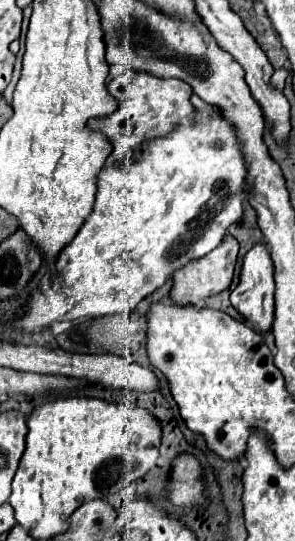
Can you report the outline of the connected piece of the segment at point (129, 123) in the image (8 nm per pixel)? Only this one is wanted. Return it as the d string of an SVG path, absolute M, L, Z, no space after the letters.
M125 70L121 76L113 78L107 86L109 94L117 100L115 112L101 118L91 118L89 128L105 134L107 142L113 146L109 160L113 164L129 162L131 154L141 148L143 142L165 138L183 118L193 118L195 108L191 104L193 88L179 78L157 78L141 70Z

